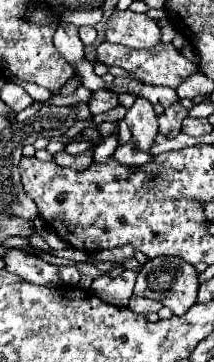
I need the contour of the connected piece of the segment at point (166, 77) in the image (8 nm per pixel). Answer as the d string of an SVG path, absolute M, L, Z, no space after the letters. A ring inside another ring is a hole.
M103 41L97 47L97 61L105 63L105 65L115 65L121 67L125 71L129 71L131 75L143 79L145 83L151 85L163 85L163 87L171 87L177 89L185 77L189 77L191 73L197 71L197 65L193 65L189 59L185 59L171 43L169 45L159 45L155 49L127 49L123 45L113 45Z

